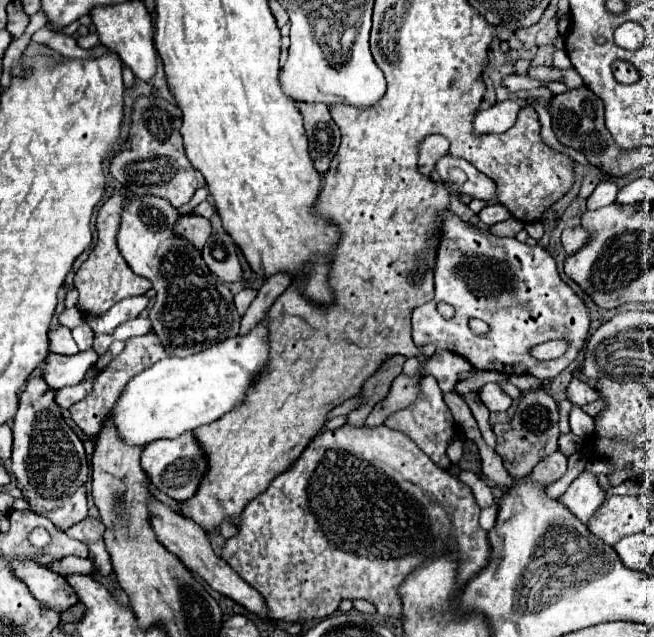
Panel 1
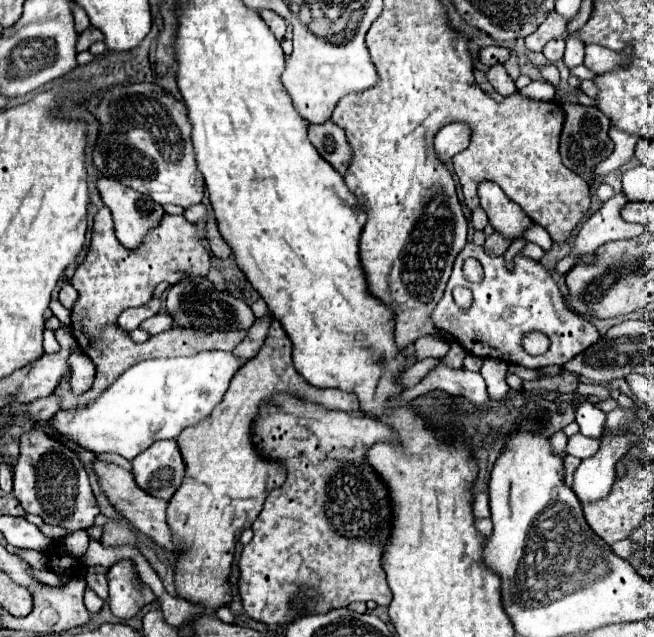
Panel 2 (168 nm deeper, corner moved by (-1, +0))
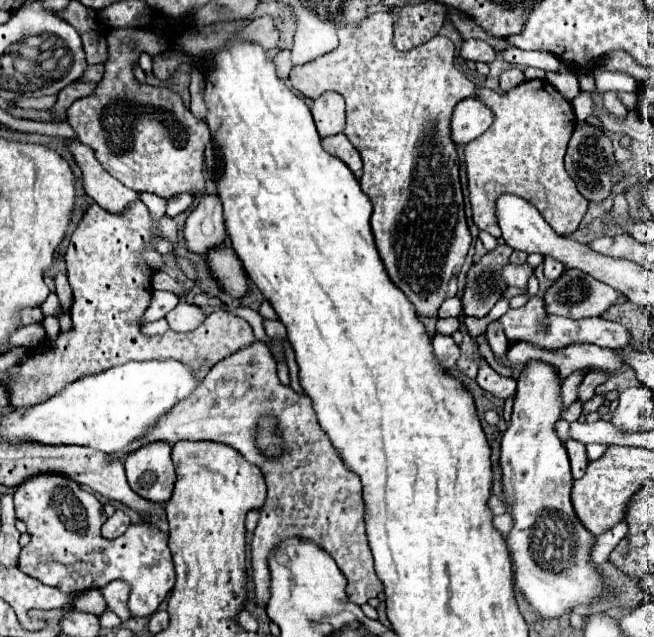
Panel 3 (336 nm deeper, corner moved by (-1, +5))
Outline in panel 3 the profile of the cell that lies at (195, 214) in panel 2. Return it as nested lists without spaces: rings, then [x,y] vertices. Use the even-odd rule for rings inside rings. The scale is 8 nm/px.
[[[180,193],[180,195],[174,195],[174,197],[170,197],[166,203],[166,215],[170,215],[170,217],[176,217],[178,213],[182,213],[182,211],[186,211],[190,205],[192,205],[192,201],[194,201],[194,197],[192,195],[188,195],[188,193]]]

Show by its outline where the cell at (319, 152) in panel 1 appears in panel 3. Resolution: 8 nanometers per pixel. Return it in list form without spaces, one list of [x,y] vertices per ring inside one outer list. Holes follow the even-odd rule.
[[[344,133],[322,139],[322,147],[324,147],[330,155],[342,159],[342,161],[350,167],[350,171],[356,175],[356,179],[362,177],[362,159],[360,159],[360,153],[352,147],[352,143],[348,141],[348,137],[346,137]]]

